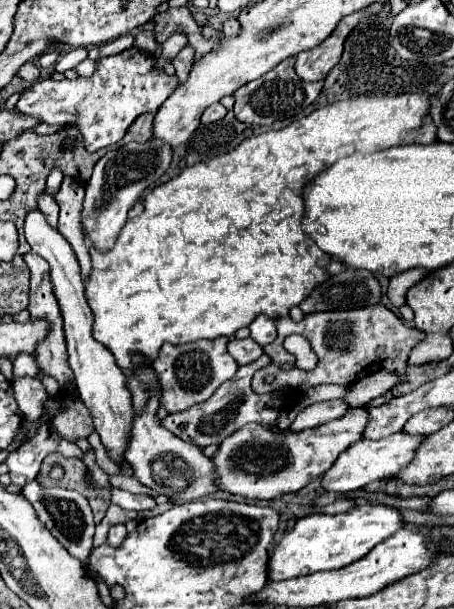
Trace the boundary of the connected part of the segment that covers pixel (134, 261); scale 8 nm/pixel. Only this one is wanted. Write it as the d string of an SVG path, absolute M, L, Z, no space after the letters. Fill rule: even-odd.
M403 93L403 95L393 95L393 97L353 97L347 101L339 101L339 103L333 103L333 105L327 105L327 107L313 111L311 115L303 117L297 123L287 125L285 129L267 131L267 133L249 137L241 145L237 145L233 151L219 155L219 157L203 160L193 167L187 167L177 177L173 177L171 181L161 183L155 189L151 189L151 193L147 193L143 199L145 211L139 217L129 219L125 223L125 227L117 235L111 249L107 249L107 251L93 249L93 247L89 249L91 273L89 273L89 279L85 285L85 297L87 297L87 303L93 311L93 337L99 343L103 343L115 355L115 361L123 371L135 371L143 365L151 365L155 361L155 357L159 355L159 349L163 343L183 345L189 341L215 339L221 335L231 337L237 329L249 327L257 315L267 315L273 319L287 315L293 305L299 305L307 297L307 293L311 293L311 289L315 289L315 285L325 281L325 267L331 261L331 257L327 257L319 247L315 247L315 243L307 237L307 233L303 233L303 227L301 227L301 221L303 221L303 197L301 197L303 187L309 181L313 181L319 175L319 171L323 171L323 167L333 165L339 157L347 157L353 153L373 153L373 151L395 147L395 145L435 143L437 141L435 125L431 121L431 115L427 113L427 97L429 95ZM133 355L141 355L143 359L133 363Z

